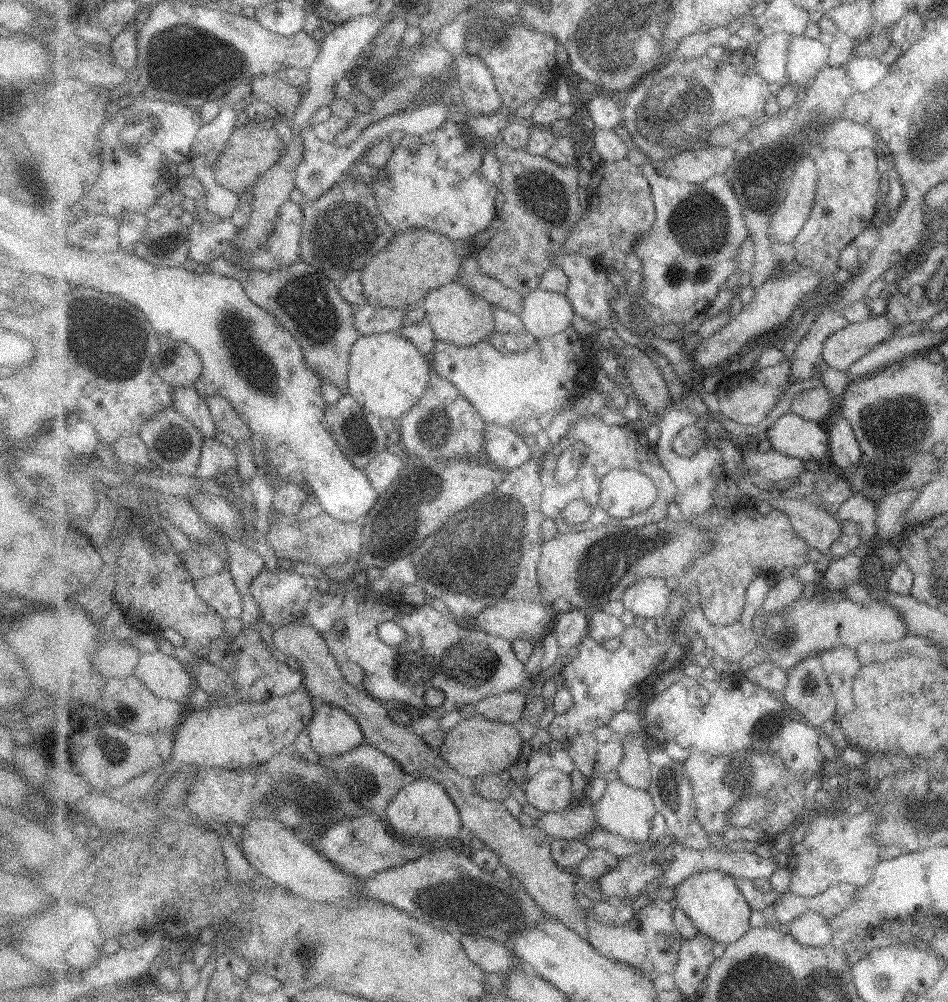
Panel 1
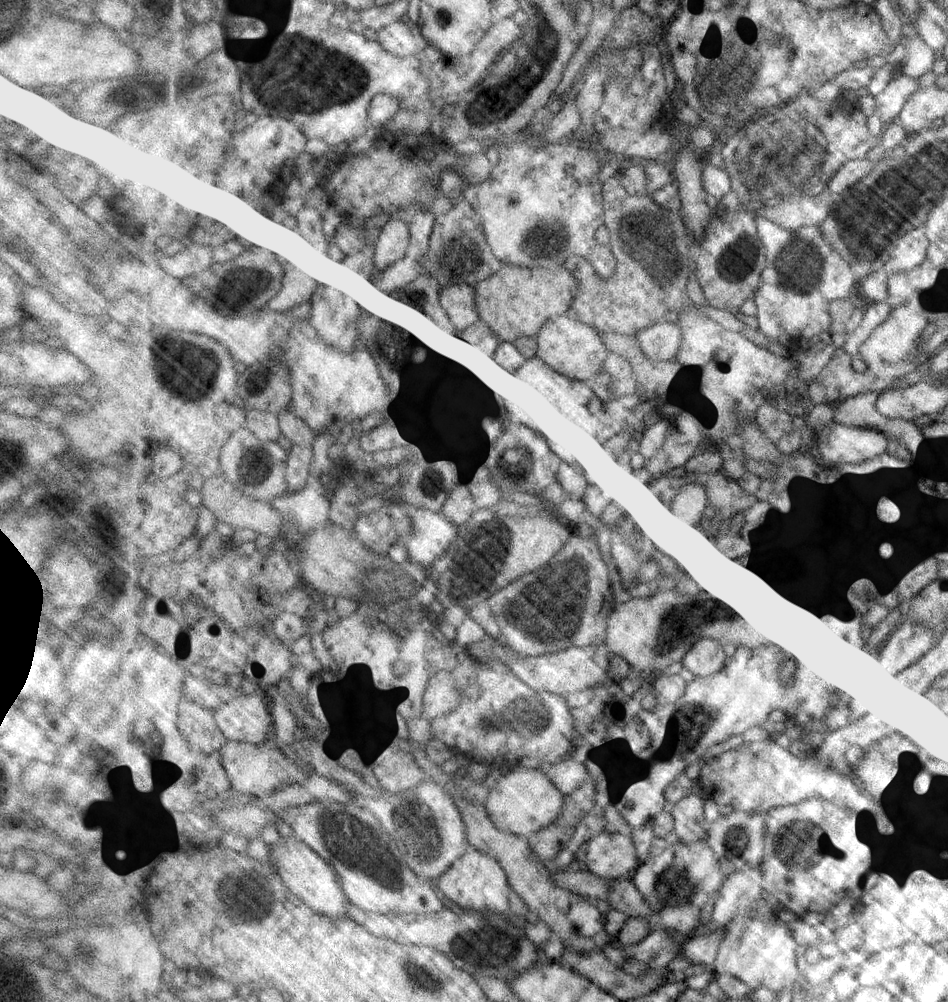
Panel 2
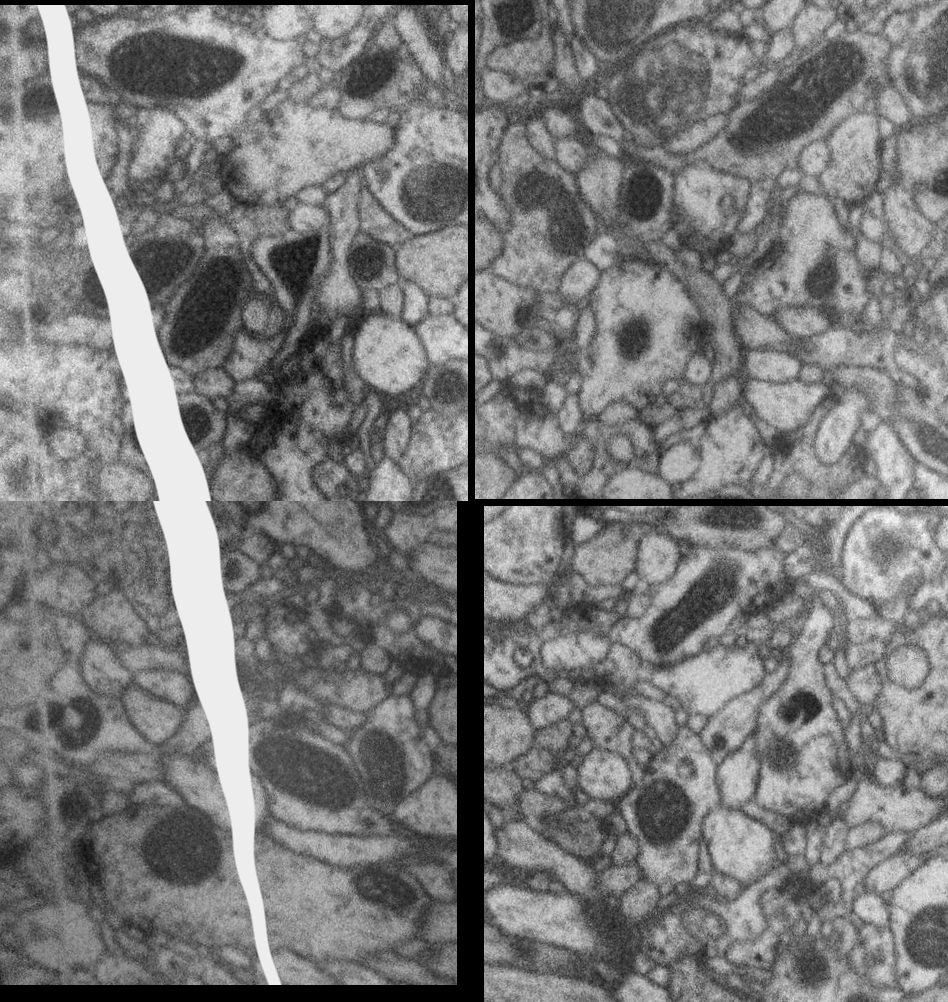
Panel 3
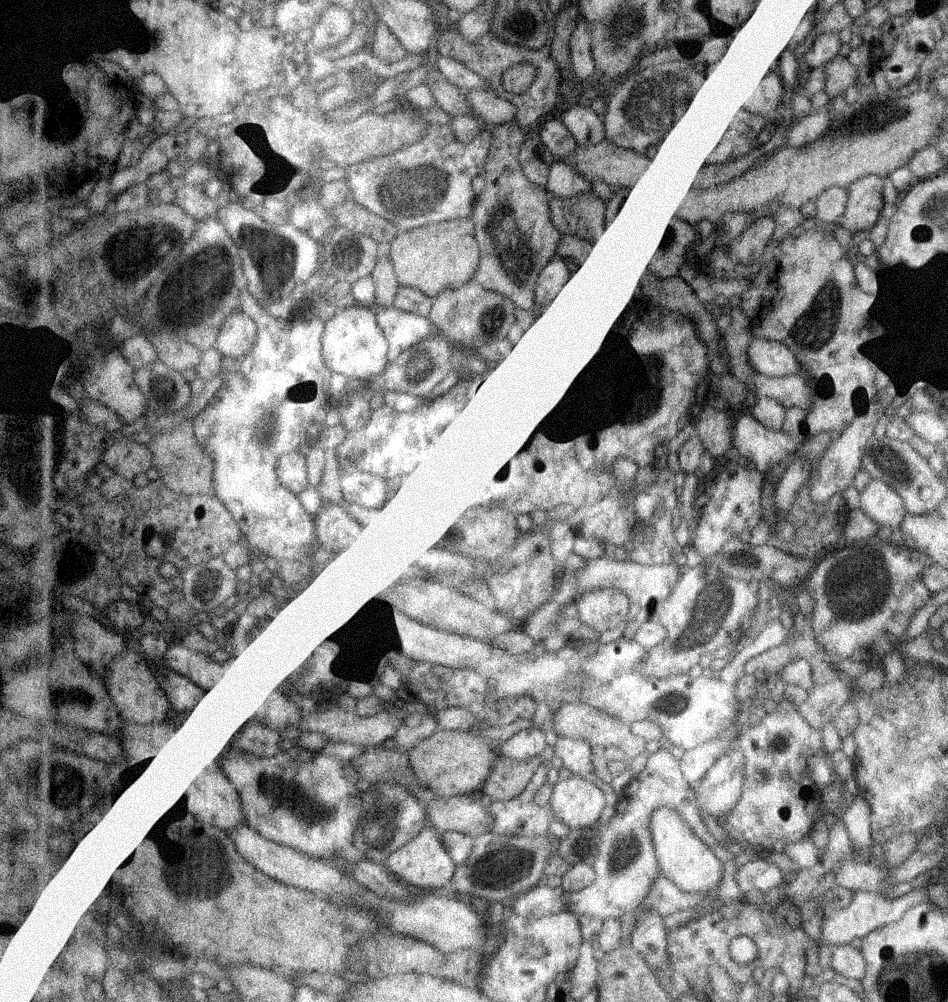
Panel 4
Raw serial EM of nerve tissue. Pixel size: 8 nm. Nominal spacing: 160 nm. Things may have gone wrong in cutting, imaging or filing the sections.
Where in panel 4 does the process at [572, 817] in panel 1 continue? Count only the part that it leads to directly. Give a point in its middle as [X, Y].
[450, 815]

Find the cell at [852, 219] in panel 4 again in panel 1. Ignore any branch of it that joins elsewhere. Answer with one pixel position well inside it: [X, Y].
[850, 179]

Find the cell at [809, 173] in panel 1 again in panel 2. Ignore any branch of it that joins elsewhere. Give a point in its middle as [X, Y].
[912, 249]

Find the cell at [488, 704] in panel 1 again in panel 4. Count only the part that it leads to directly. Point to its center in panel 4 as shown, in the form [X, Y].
[531, 743]

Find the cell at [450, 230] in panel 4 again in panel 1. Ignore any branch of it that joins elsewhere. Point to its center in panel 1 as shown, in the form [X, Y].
[417, 262]

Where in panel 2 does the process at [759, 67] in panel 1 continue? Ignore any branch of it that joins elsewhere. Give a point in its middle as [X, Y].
[890, 102]

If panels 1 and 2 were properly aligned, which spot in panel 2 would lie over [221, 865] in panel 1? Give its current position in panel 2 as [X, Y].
[278, 902]

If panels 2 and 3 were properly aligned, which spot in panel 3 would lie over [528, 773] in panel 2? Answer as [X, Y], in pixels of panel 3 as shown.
[507, 705]

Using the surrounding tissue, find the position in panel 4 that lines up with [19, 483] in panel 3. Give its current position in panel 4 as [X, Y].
[33, 449]

